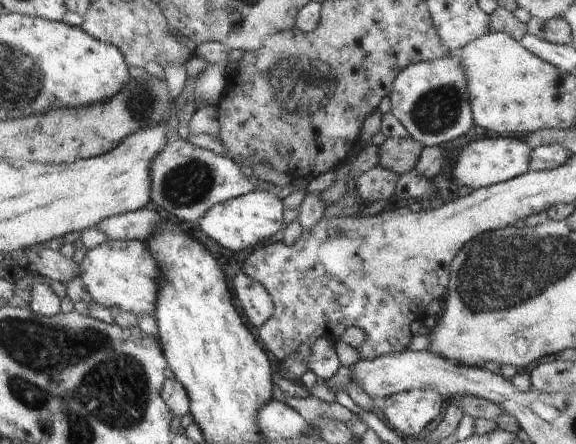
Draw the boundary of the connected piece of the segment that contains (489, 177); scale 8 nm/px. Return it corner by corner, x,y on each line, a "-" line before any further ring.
481,138
462,147
453,167
455,179
459,187
466,186
471,189
483,189
496,183
510,180
527,172
530,165
530,150
525,141
517,138

